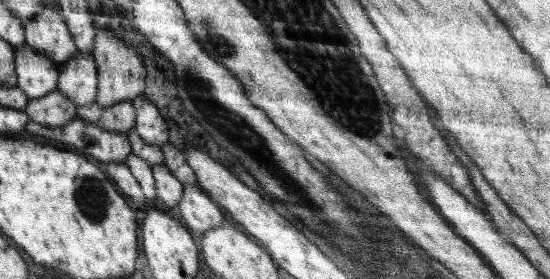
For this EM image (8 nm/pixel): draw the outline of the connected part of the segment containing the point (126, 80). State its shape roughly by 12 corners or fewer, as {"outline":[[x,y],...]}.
{"outline":[[105,28],[92,56],[101,108],[145,88],[141,56]]}

